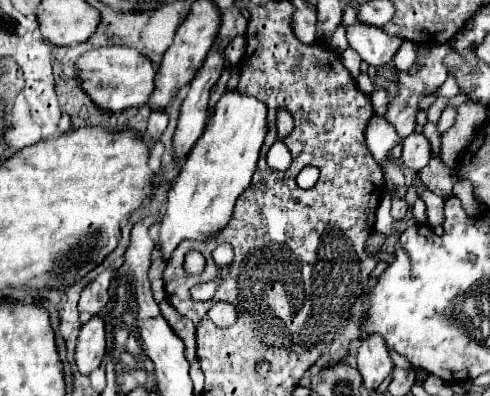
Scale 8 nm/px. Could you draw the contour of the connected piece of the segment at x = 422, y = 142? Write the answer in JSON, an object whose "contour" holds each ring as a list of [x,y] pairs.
{"contour":[[[412,133],[402,141],[402,165],[414,171],[422,171],[430,159],[430,143],[422,133]]]}

